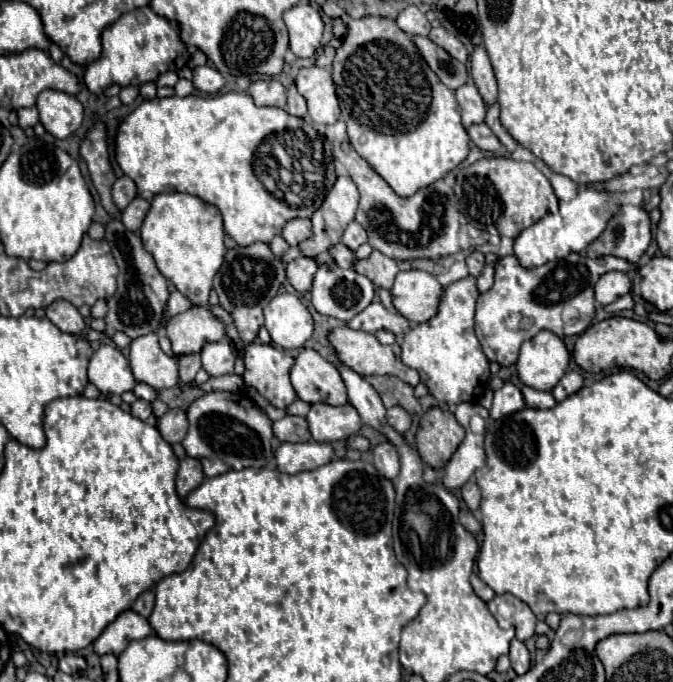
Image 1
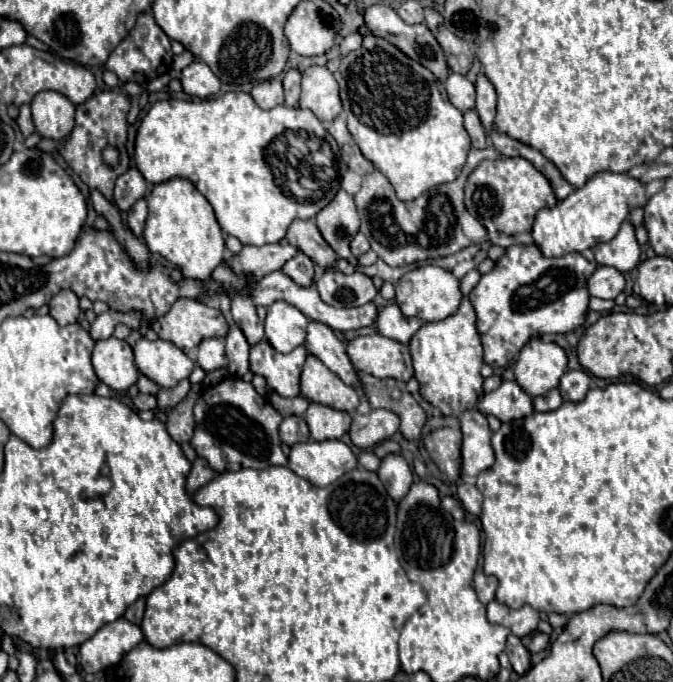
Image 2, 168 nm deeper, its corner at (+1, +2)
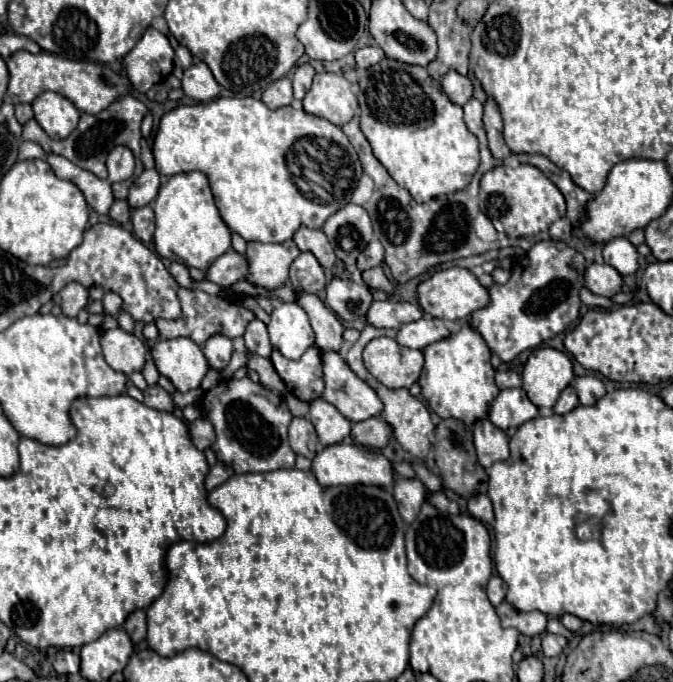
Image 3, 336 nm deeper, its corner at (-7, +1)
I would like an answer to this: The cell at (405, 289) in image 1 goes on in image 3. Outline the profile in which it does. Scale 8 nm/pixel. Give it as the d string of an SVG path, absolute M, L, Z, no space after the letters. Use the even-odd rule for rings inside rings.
M461 267L435 271L429 279L425 279L417 285L417 303L419 303L419 307L423 309L423 313L427 313L431 317L439 317L439 319L449 319L449 321L465 319L473 311L485 307L487 301L489 301L487 289L479 285L477 277L469 269L461 269Z

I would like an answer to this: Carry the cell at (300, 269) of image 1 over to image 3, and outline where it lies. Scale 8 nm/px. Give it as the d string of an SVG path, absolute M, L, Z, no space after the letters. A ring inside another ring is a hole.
M301 253L289 269L289 281L297 291L315 295L325 287L325 273L313 253Z

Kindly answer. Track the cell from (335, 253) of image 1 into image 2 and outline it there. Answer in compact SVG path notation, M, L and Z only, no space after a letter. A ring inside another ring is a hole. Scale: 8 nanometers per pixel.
M293 220L287 230L287 240L321 268L329 268L337 260L337 254L323 240L319 228L315 226L315 220Z

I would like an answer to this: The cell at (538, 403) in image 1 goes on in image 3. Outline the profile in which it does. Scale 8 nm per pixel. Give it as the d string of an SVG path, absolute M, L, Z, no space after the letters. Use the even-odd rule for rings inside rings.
M569 385L565 391L561 391L555 407L553 407L553 413L569 413L573 407L577 407L579 399L577 399L577 393L575 389Z

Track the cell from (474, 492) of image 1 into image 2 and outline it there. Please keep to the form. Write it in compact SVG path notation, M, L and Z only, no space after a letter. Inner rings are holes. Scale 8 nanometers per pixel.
M463 482L463 484L459 484L457 496L459 496L459 500L461 500L465 512L469 512L469 514L473 514L473 516L479 516L479 514L481 514L483 496L481 496L481 492L477 490L475 484L471 484L471 482Z

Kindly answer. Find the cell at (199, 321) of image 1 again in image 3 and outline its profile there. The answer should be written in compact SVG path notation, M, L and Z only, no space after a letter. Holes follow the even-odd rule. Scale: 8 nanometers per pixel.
M179 289L179 301L181 301L181 319L175 321L165 321L165 319L157 319L155 325L159 329L159 337L161 339L175 339L175 337L187 337L193 339L197 345L205 343L209 337L213 335L227 335L227 337L241 337L245 333L245 325L255 317L249 309L239 307L237 303L231 303L223 297L213 297L205 291L193 291L193 289Z

